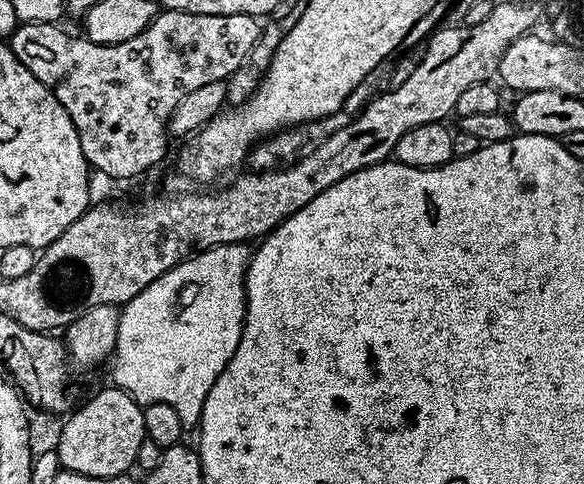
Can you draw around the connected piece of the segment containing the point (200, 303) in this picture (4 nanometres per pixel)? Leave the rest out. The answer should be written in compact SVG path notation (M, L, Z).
M249 244L217 245L203 253L195 253L187 261L172 267L160 279L148 283L120 309L120 329L116 331L116 347L112 358L113 384L127 393L137 405L168 403L180 415L183 430L197 430L202 421L204 399L212 391L212 383L220 379L220 371L228 367L228 359L236 351L246 322L246 268L252 249Z

